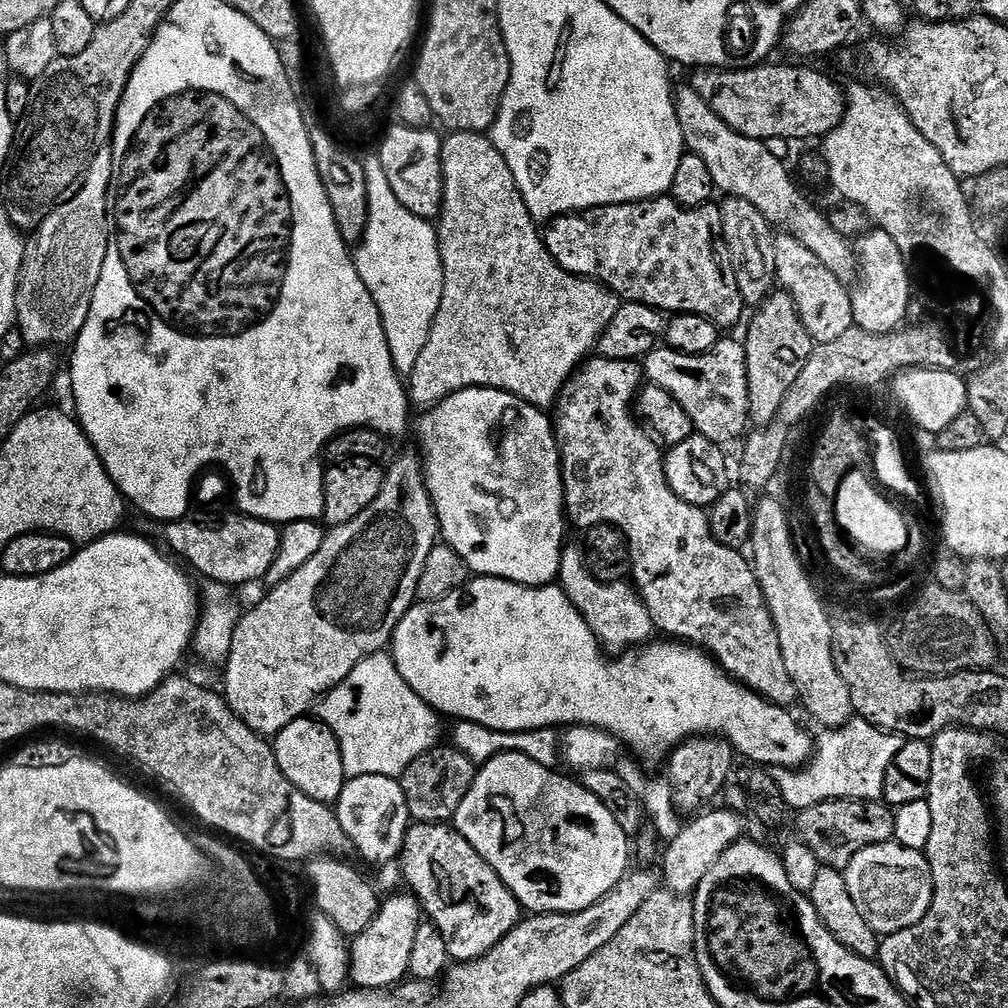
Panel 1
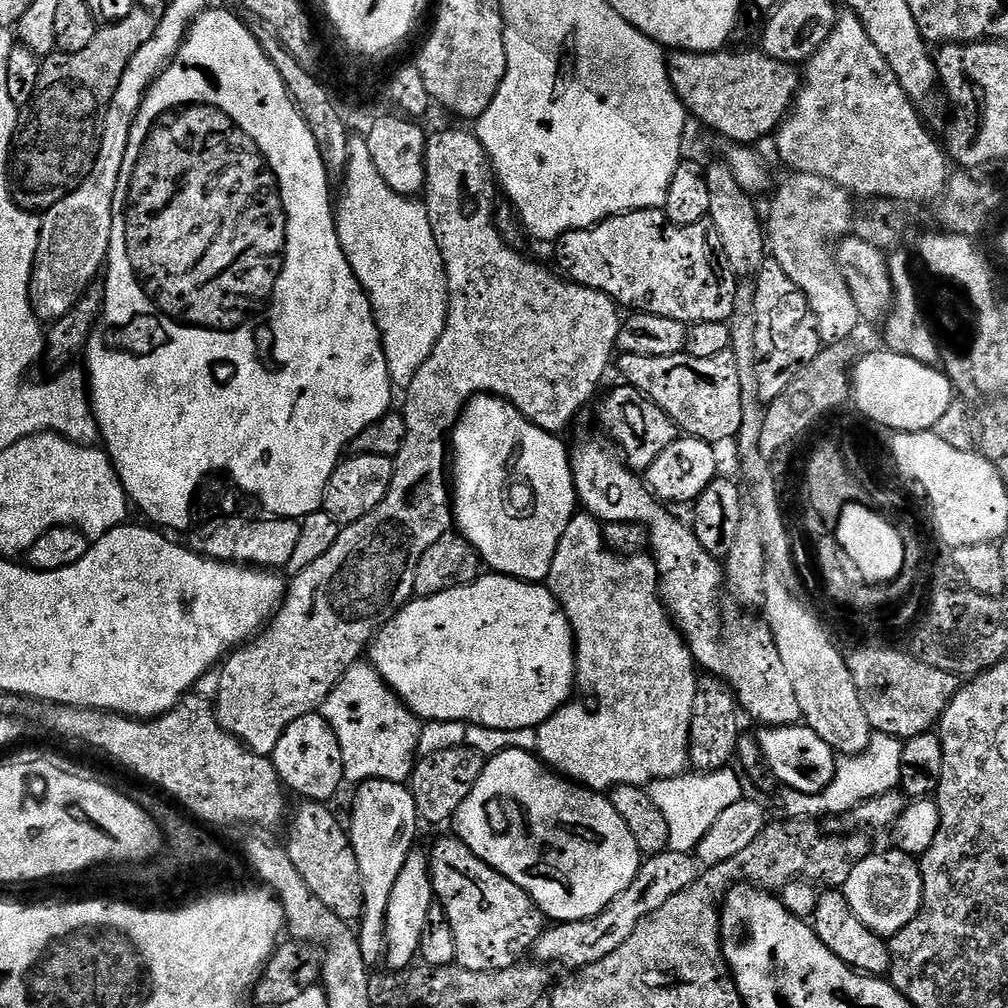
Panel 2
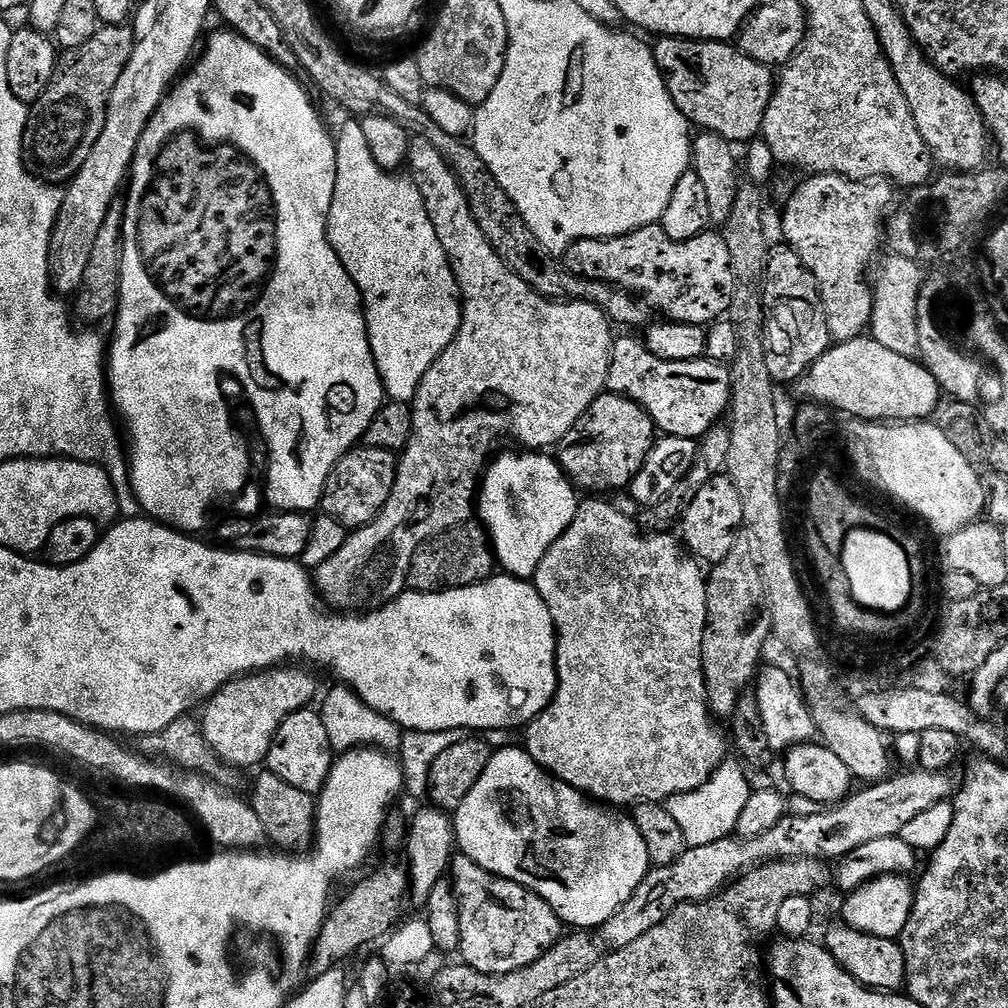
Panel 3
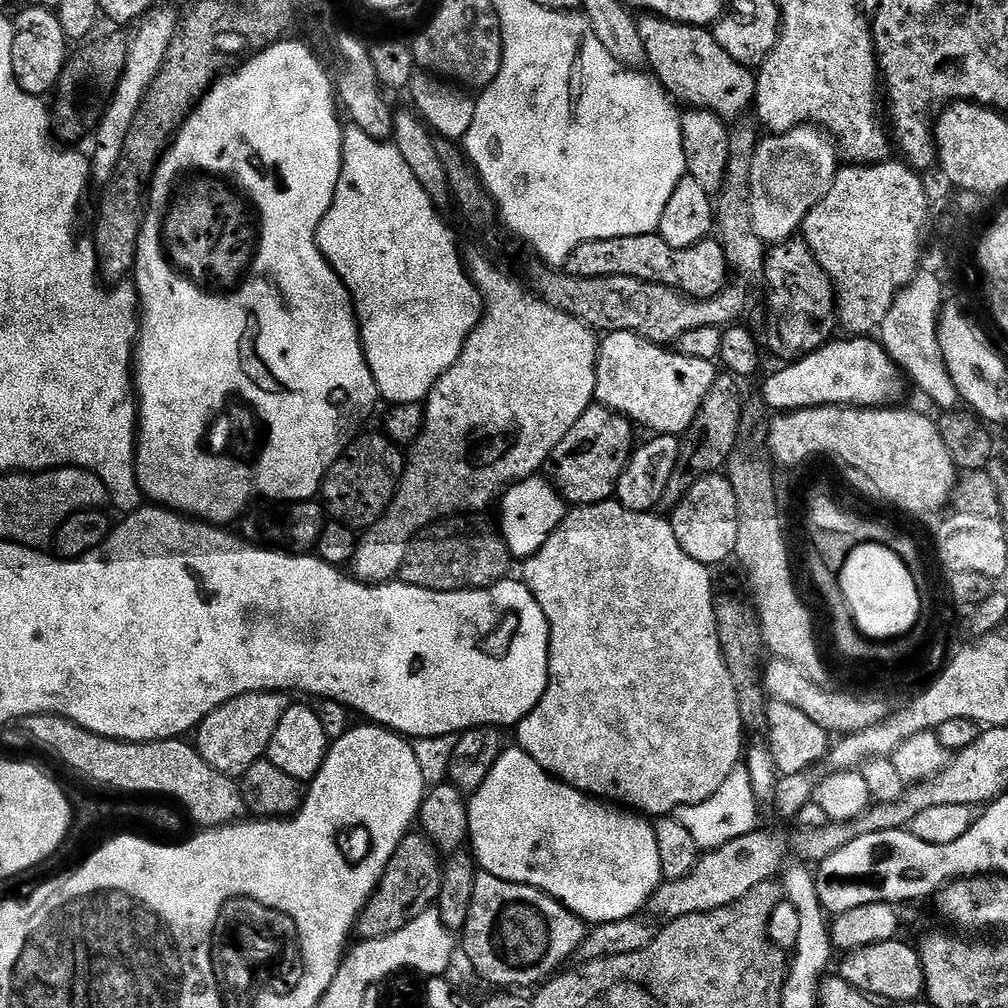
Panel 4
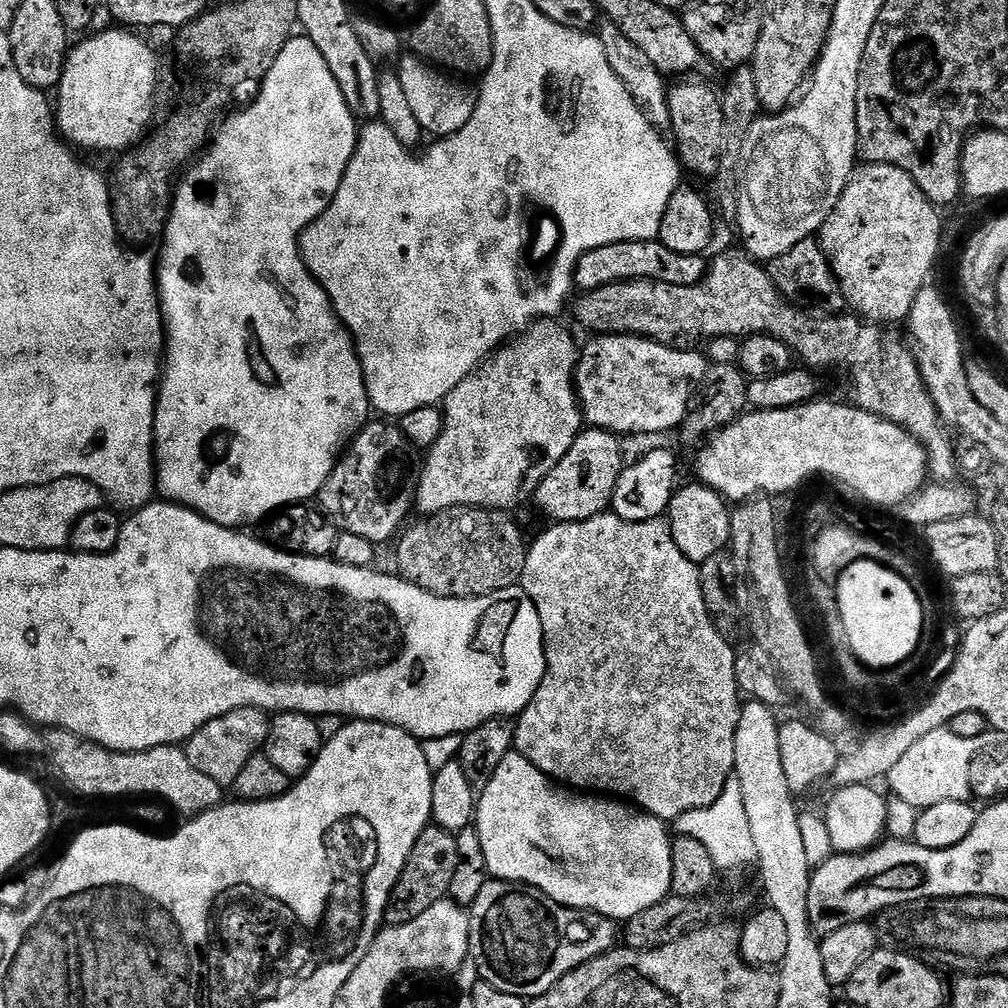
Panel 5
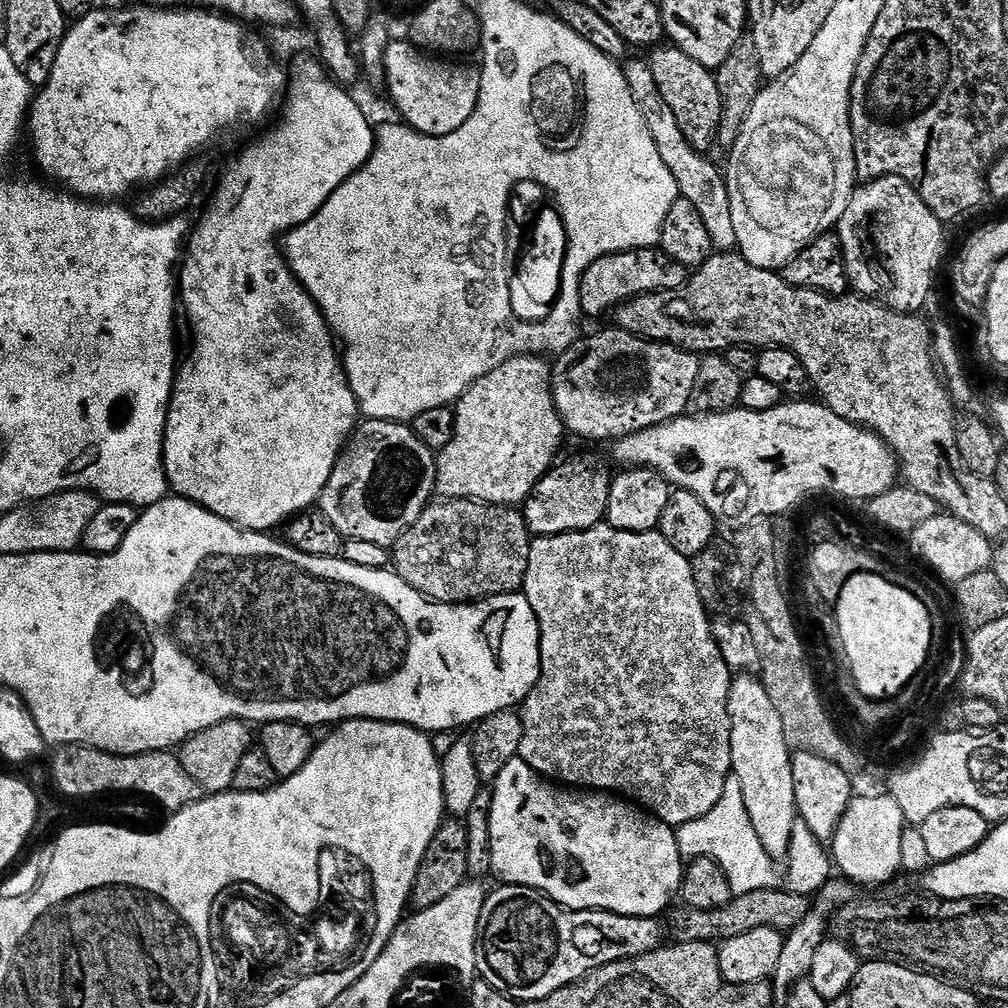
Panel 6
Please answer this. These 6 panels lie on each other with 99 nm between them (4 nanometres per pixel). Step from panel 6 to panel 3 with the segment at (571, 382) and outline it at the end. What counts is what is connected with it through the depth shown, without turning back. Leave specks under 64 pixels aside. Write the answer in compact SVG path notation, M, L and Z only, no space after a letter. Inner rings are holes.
M624 336L613 339L612 357L608 367L608 382L606 385L609 393L624 396L632 400L638 407L644 408L650 414L657 429L664 436L681 436L687 440L702 438L712 428L717 427L720 415L729 411L732 402L732 374L723 363L707 358L687 360L686 362L666 362L658 358L645 346L643 339Z

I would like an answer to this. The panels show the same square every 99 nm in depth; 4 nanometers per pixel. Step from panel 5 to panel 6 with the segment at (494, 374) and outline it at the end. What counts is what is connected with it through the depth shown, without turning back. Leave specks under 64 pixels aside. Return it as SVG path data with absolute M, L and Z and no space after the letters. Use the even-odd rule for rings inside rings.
M543 355L512 356L502 366L478 378L454 405L454 438L436 456L437 497L481 500L483 504L523 505L540 479L557 463L566 429L552 397L552 364Z

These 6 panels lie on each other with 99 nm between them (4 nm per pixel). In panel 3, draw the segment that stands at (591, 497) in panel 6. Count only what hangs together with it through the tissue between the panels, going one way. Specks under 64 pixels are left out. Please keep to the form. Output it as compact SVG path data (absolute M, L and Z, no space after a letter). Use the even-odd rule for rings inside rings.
M602 394L591 406L582 414L582 418L578 418L578 422L574 422L574 426L571 428L563 438L561 438L558 445L558 459L560 461L560 468L563 470L564 475L572 481L573 485L577 489L583 490L588 494L608 494L604 492L616 492L619 488L627 489L632 483L632 479L638 474L638 470L642 470L642 466L646 462L646 458L650 454L650 450L656 445L658 439L658 429L656 423L650 418L650 414L646 414L644 408L638 407L638 405L632 400L627 400L624 396L618 396L615 394Z

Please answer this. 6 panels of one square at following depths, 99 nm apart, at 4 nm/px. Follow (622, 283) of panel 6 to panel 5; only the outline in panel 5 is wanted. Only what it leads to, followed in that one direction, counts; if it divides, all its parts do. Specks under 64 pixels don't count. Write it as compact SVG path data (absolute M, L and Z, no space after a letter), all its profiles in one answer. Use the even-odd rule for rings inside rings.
M627 240L614 242L610 246L598 246L598 250L590 250L578 262L574 284L581 293L589 293L600 287L622 283L627 280L653 280L658 283L668 283L674 286L694 286L708 274L709 261L703 255L691 256L690 254L674 254L666 245L655 240Z

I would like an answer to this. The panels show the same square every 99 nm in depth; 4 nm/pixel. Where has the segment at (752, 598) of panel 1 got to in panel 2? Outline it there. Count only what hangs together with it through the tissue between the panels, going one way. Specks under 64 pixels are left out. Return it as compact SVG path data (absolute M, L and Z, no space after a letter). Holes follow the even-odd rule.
M603 439L600 440L588 440L585 444L580 444L577 448L573 447L570 452L570 459L572 462L572 477L574 478L574 486L576 487L576 498L579 507L583 509L585 513L589 516L596 517L597 520L601 522L634 522L635 524L643 524L645 528L648 529L650 533L650 555L656 562L656 568L660 571L660 591L664 598L664 606L668 609L669 616L672 617L677 628L680 629L684 634L685 640L688 641L688 646L692 650L692 657L696 659L697 665L705 673L718 676L722 680L727 680L728 685L732 687L733 692L736 693L739 701L740 707L745 713L748 712L756 720L761 720L761 725L770 728L785 728L791 724L801 723L802 717L800 714L800 707L798 706L798 697L794 695L794 686L790 683L790 678L786 674L786 666L782 666L782 654L778 654L778 646L774 642L772 637L772 632L768 629L767 623L763 619L757 618L755 620L752 616L740 616L733 620L732 628L724 628L724 612L720 609L720 590L722 594L722 589L726 584L726 577L724 575L724 570L721 561L715 556L711 556L708 551L702 546L702 542L698 542L695 532L692 531L691 527L687 523L684 524L675 516L672 511L669 510L661 501L657 500L655 496L652 495L651 488L648 487L647 483L643 479L640 480L635 471L629 468L627 463L622 459L621 453L617 451L611 443L605 442Z

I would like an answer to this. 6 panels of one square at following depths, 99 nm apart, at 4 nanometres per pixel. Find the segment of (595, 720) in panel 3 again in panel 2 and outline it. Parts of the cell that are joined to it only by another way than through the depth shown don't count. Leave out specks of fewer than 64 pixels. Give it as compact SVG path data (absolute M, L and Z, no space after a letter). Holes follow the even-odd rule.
M577 514L566 526L566 534L562 534L562 542L558 542L558 550L554 550L554 558L550 562L550 574L546 586L551 590L553 598L560 603L560 608L572 627L572 637L576 639L576 682L590 695L596 696L597 708L587 708L584 704L569 702L563 704L545 724L536 729L537 748L534 751L543 763L553 772L593 790L611 790L623 784L639 784L647 786L653 780L673 779L683 776L689 771L690 761L688 747L690 746L690 724L694 714L694 698L696 697L696 682L698 665L692 657L692 650L685 640L683 632L676 627L673 619L664 606L664 598L660 591L660 571L651 555L618 556L608 549L604 543L604 530L601 521L594 516Z

